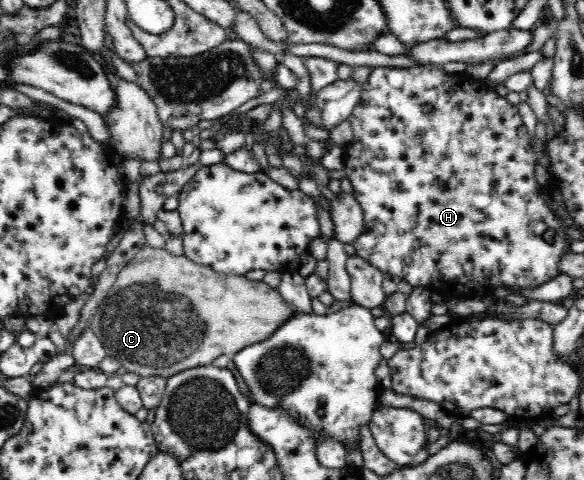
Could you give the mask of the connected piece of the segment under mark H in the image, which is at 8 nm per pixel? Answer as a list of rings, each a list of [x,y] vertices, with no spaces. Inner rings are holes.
[[[424,64],[421,68],[416,65],[380,65],[373,67],[372,73],[368,75],[367,82],[360,91],[360,99],[347,120],[352,126],[354,137],[348,146],[343,147],[346,156],[345,168],[352,194],[359,201],[364,215],[363,231],[352,241],[352,245],[362,259],[369,261],[386,275],[397,275],[412,287],[423,286],[431,291],[439,291],[446,299],[488,297],[494,295],[498,288],[508,288],[513,290],[512,294],[522,295],[519,290],[535,290],[561,273],[559,261],[567,231],[561,219],[549,207],[552,200],[547,200],[548,198],[540,193],[545,188],[542,183],[544,175],[538,168],[531,146],[531,136],[522,122],[518,106],[507,100],[506,96],[502,97],[498,92],[488,88],[487,81],[475,76],[471,70],[453,74],[442,70],[436,64]],[[546,229],[554,229],[556,232],[552,243],[547,243],[542,238],[542,233]]]

